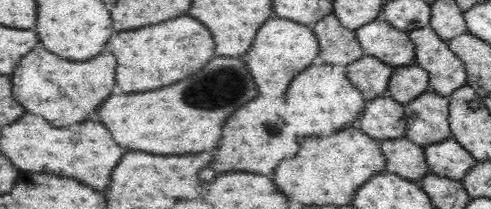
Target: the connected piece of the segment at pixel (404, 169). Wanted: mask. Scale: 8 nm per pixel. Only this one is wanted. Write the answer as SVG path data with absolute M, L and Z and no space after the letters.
M406 137L383 140L378 146L386 160L385 172L391 171L414 182L418 182L425 173L430 172L429 165L425 162L423 146L414 144Z

